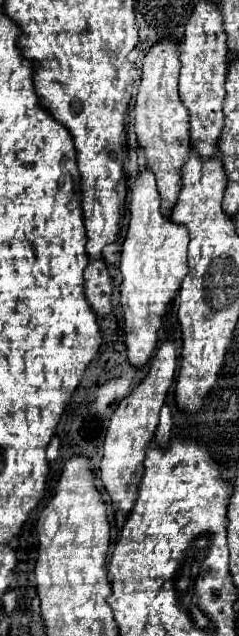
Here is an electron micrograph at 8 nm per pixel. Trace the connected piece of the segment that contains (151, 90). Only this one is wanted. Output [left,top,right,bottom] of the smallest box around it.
[135,42,189,214]

